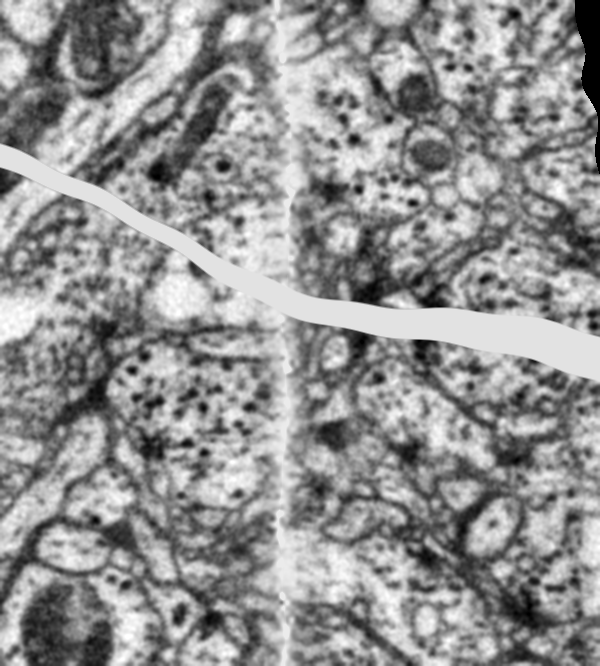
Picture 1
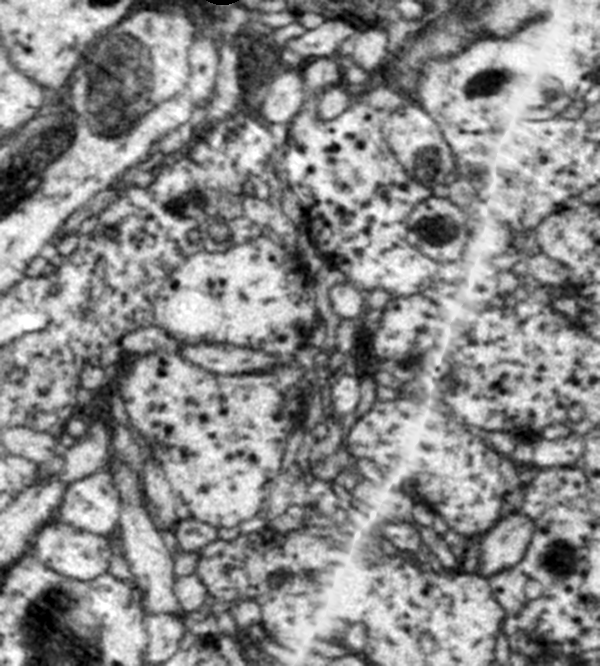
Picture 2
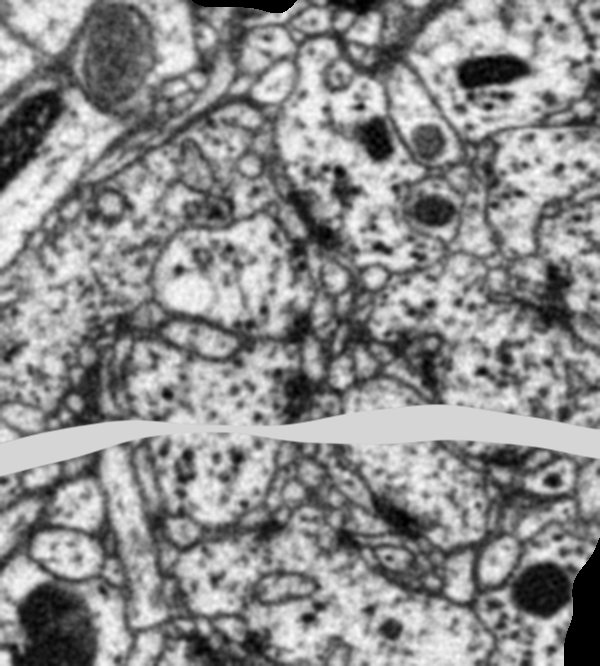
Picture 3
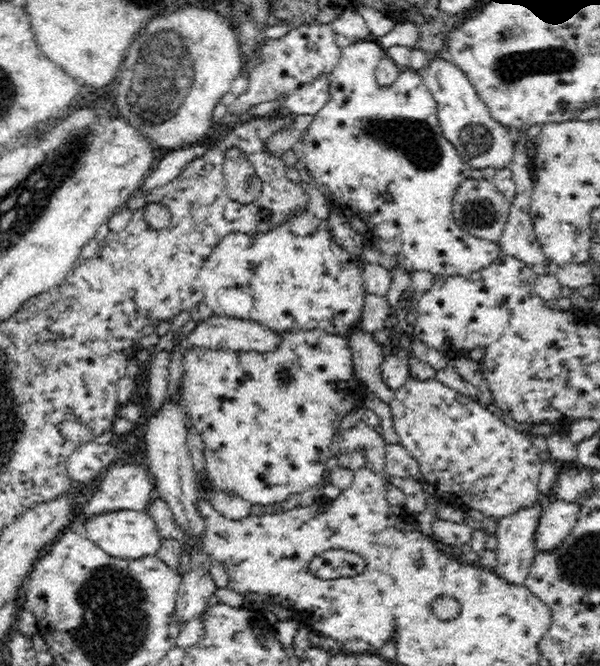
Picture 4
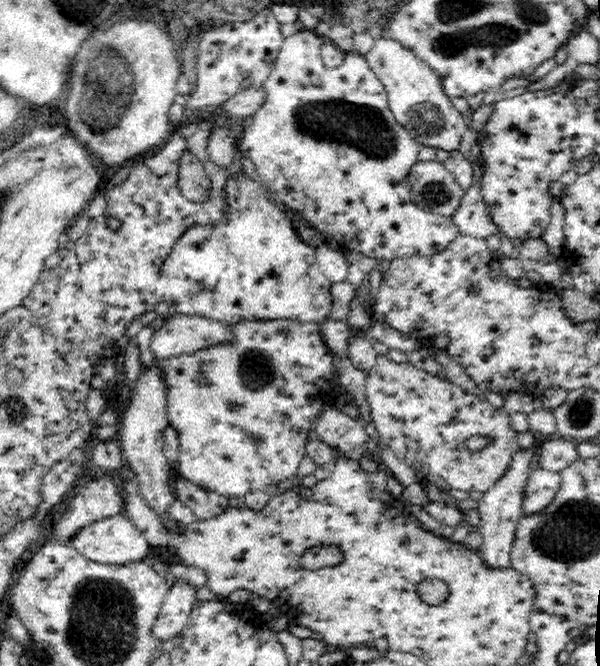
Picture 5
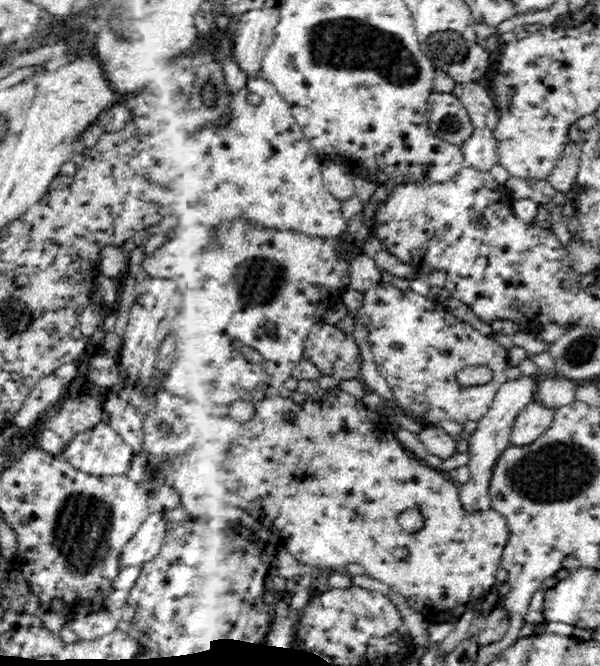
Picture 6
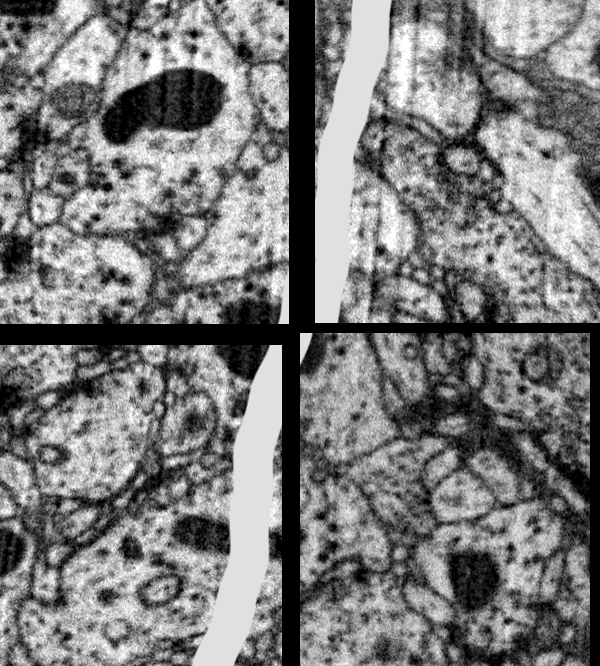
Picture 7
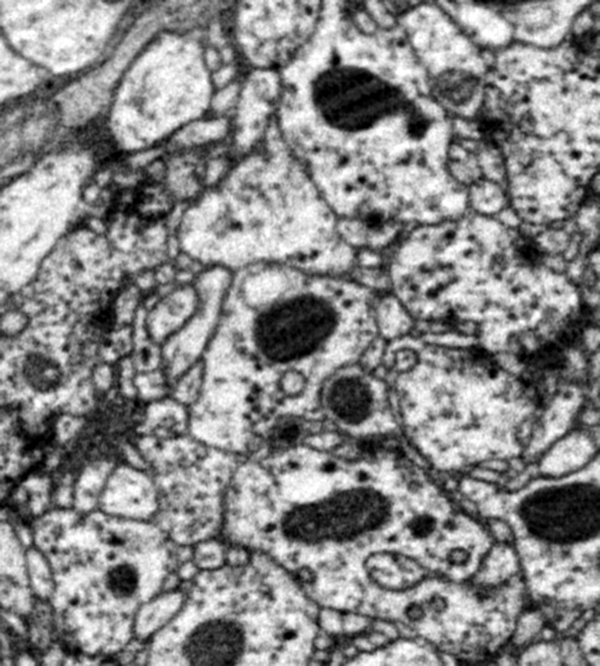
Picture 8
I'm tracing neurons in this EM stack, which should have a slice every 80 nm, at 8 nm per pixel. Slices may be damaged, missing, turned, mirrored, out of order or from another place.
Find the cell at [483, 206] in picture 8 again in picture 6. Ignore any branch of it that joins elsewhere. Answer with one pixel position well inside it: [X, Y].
[480, 152]

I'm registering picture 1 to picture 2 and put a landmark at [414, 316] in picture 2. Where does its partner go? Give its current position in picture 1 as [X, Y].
[410, 240]

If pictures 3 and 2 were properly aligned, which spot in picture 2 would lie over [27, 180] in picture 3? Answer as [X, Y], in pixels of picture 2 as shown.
[27, 213]

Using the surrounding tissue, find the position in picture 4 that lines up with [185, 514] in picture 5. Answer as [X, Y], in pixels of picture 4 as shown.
[203, 511]

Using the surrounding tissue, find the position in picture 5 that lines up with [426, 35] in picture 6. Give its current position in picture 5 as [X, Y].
[403, 107]

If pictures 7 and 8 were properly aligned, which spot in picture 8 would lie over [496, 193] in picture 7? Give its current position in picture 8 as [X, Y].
[96, 206]

